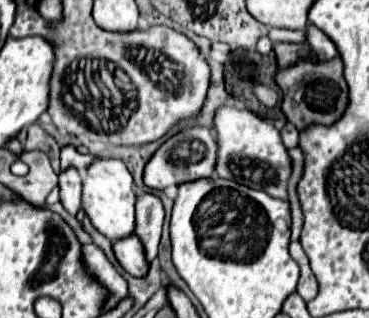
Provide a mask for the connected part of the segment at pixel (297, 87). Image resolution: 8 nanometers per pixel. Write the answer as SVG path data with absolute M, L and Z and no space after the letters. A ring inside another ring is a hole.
M333 58L331 62L297 62L291 70L281 70L275 76L277 84L283 90L281 110L287 120L297 126L297 130L307 130L311 124L333 124L337 122L349 104L349 88L343 76L341 58Z

